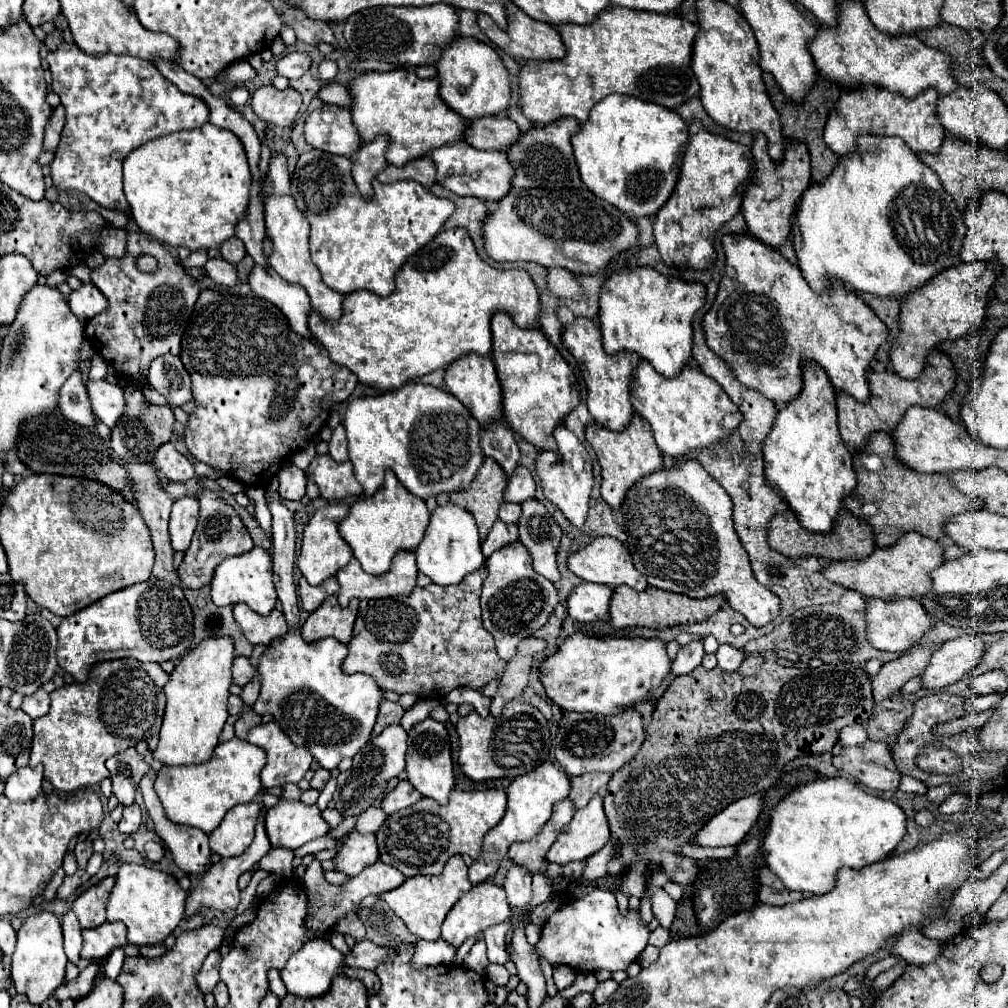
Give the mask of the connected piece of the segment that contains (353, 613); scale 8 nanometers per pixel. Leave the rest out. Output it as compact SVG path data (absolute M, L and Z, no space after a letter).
M329 596L309 618L305 620L301 628L301 636L305 642L317 642L323 640L325 636L333 636L343 644L349 644L353 624L357 618L357 608L359 600L353 598L347 608L341 608L337 604L335 596Z

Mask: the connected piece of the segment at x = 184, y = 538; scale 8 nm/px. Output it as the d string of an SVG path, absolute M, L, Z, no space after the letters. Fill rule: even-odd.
M185 496L173 502L173 510L169 518L169 534L171 534L173 550L185 552L189 548L197 526L197 514L199 514L199 502L195 498Z

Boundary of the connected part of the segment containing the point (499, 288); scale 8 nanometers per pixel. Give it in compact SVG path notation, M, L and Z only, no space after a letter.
M453 228L453 230L443 230L435 236L433 242L429 242L427 246L423 246L417 254L413 254L401 268L401 272L397 274L397 288L393 294L381 298L377 294L371 294L373 298L355 298L355 292L345 296L345 302L343 302L343 316L341 316L341 322L329 322L329 320L323 320L317 312L311 312L311 318L309 318L309 328L313 332L313 336L327 348L329 356L333 358L333 362L341 364L341 366L347 366L357 378L361 384L365 386L373 386L377 390L395 390L395 388L401 388L403 384L407 384L409 380L415 380L415 378L421 378L437 368L447 368L449 364L453 364L455 360L459 360L461 356L467 356L467 354L477 354L477 356L489 356L491 354L491 318L493 314L497 312L507 312L513 316L515 324L519 328L539 328L539 318L541 318L541 306L539 306L539 290L535 286L535 282L531 280L531 276L525 272L525 270L497 270L493 266L489 266L487 262L483 262L473 246L473 240L469 238L467 230L465 228Z

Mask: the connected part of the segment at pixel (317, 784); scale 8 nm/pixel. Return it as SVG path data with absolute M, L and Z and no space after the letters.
M319 768L319 770L313 774L313 778L311 778L311 788L313 788L313 790L323 790L325 784L327 784L327 780L329 780L329 770Z

